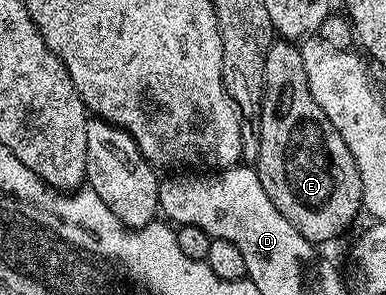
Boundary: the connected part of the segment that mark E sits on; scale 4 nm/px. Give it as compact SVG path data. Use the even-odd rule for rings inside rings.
M275 40L268 48L268 60L264 68L266 87L262 93L260 112L260 156L256 169L268 200L276 204L277 210L309 242L321 244L338 238L354 222L354 217L362 210L362 185L356 160L348 152L348 144L340 140L340 132L332 128L332 120L324 116L324 108L312 100L308 88L308 76L304 72L302 51L293 41Z

